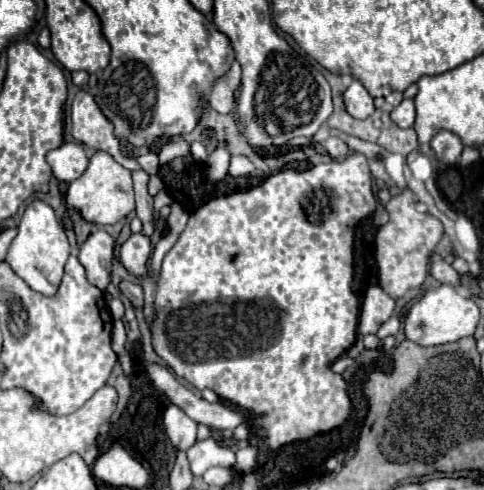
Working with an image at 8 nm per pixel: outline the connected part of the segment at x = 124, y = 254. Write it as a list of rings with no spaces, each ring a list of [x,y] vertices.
[[[130,234],[130,238],[120,246],[120,260],[130,272],[144,276],[146,270],[148,270],[150,252],[152,252],[152,246],[150,246],[148,236]]]

